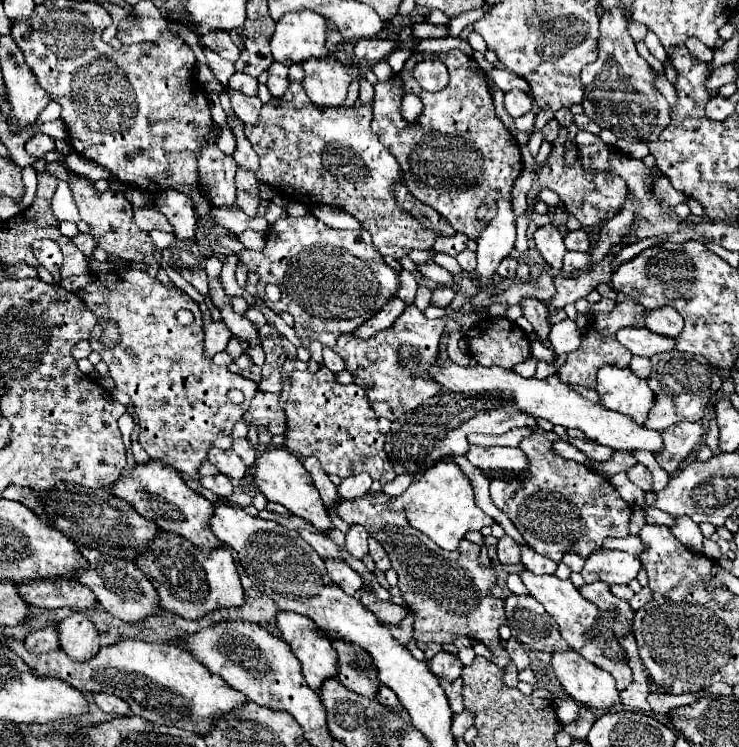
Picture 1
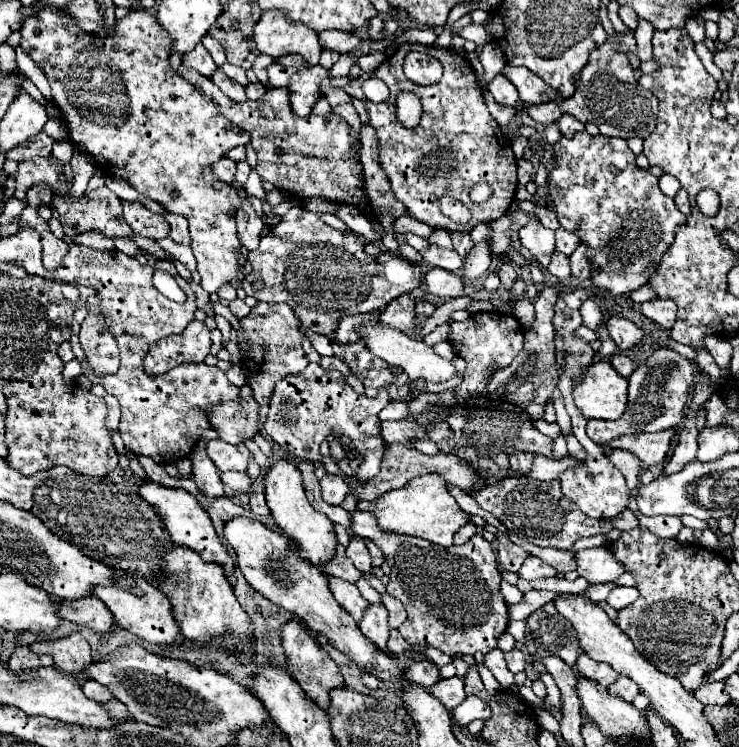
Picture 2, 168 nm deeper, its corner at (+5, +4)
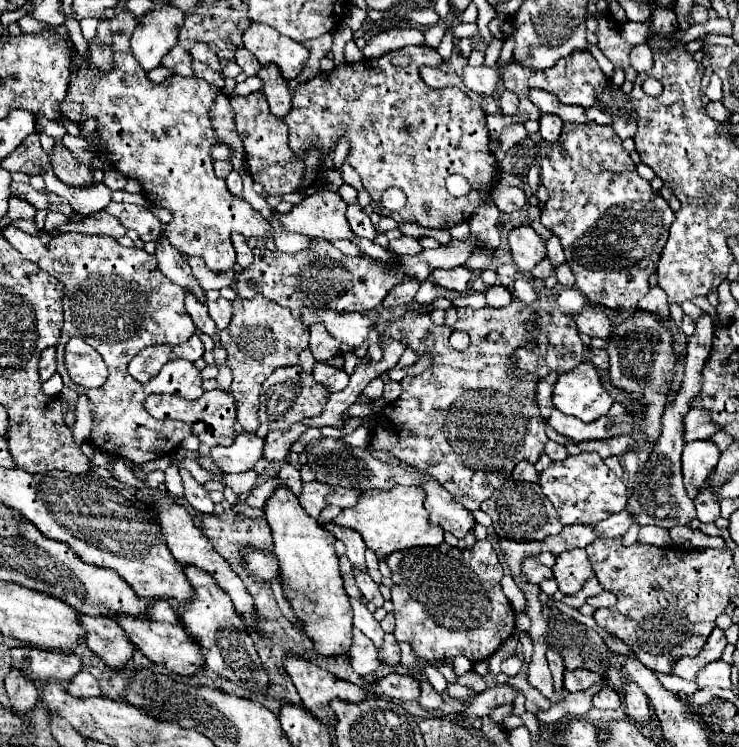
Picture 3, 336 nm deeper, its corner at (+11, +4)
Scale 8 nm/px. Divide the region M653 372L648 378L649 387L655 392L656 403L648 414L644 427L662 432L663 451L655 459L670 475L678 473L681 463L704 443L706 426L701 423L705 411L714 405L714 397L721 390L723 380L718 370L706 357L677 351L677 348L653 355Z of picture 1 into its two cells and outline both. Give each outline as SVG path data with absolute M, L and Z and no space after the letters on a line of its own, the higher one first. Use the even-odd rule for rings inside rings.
M677 348L653 355L653 372L648 378L649 387L655 392L656 403L648 414L644 427L663 432L670 425L681 421L699 421L705 417L705 411L714 405L714 397L721 390L723 380L718 370L706 357L677 351Z
M681 421L662 432L663 451L655 453L655 459L670 475L678 473L679 465L704 443L706 426L701 422Z

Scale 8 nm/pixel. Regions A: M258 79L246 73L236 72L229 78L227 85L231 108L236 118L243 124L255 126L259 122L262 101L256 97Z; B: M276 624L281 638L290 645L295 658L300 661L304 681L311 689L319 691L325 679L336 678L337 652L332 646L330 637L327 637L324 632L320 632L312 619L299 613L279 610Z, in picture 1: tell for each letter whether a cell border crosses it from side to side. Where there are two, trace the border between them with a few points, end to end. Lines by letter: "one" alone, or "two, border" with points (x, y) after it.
A: two, border (228, 89), (239, 90), (245, 94), (255, 96)
B: one

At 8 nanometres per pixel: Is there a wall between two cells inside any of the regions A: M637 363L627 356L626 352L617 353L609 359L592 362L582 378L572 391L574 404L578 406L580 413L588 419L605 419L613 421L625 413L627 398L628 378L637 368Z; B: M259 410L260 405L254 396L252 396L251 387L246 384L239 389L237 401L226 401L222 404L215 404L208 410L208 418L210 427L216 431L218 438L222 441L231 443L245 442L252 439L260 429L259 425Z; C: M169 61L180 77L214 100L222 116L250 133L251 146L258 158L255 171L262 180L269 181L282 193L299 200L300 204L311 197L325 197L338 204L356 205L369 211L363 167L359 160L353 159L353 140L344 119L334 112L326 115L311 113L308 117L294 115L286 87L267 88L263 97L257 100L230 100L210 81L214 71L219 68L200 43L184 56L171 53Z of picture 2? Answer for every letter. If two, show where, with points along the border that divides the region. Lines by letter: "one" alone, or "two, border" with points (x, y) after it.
A: two, border (608, 359), (609, 364), (619, 374), (627, 378)
B: one
C: two, border (183, 56), (181, 58), (182, 62), (188, 68), (194, 68), (203, 76), (209, 78)

